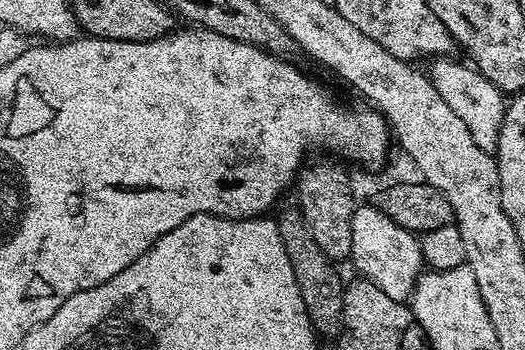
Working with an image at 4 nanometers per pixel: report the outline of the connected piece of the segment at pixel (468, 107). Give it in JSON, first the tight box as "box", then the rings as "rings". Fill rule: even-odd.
{"box":[430,56,506,155],"rings":[[[440,56],[430,69],[430,77],[438,88],[438,96],[454,108],[458,120],[466,124],[466,132],[474,136],[474,144],[482,148],[486,153],[495,155],[498,136],[502,132],[502,120],[506,109],[506,98],[500,89],[494,85],[485,74],[473,68],[471,65],[463,66],[460,62],[455,62],[455,57]]]}

